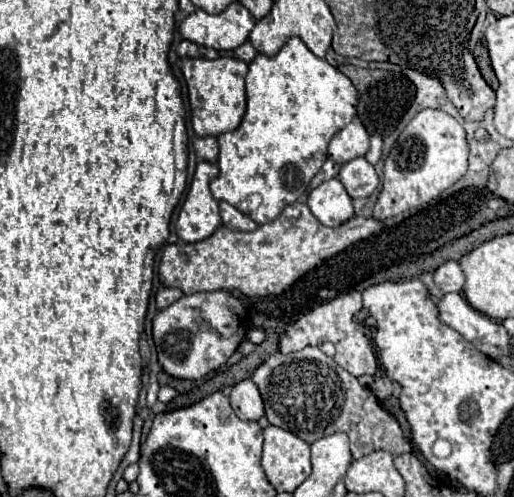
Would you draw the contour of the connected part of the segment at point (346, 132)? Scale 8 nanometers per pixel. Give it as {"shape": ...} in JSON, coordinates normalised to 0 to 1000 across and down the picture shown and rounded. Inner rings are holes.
{"shape":[[[691,235],[671,252],[640,288],[640,320],[667,332],[691,316],[702,316],[718,304],[718,268],[706,247]]]}

